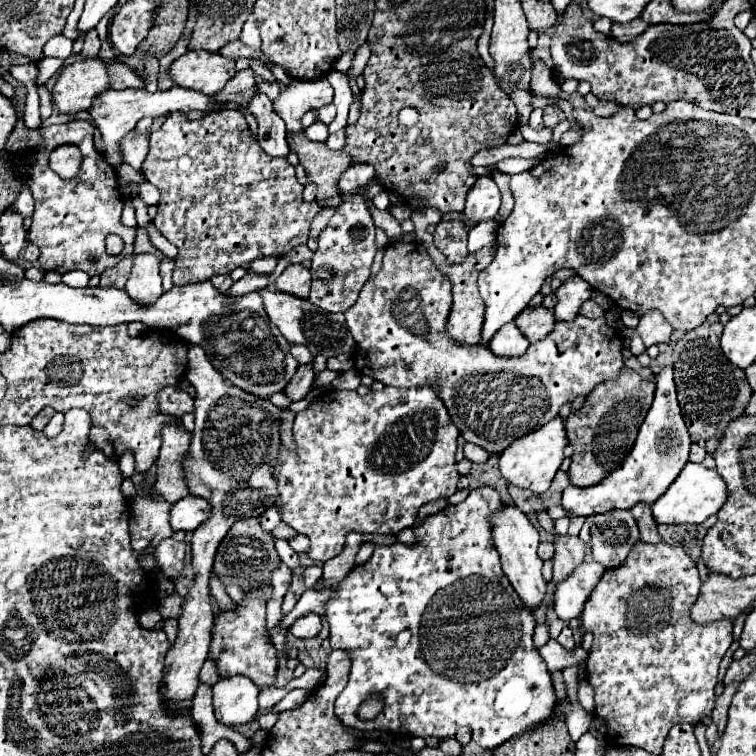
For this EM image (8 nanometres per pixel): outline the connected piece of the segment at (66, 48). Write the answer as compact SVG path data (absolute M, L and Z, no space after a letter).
M54 35L46 45L44 45L44 57L58 57L58 59L68 59L72 55L72 39L66 39L64 35Z

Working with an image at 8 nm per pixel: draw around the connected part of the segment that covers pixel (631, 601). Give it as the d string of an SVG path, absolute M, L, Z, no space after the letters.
M638 541L634 545L634 549L630 551L630 555L626 557L626 561L616 567L616 569L608 569L600 583L596 585L596 589L592 591L590 599L584 605L582 611L582 625L586 631L592 631L594 641L592 641L592 649L586 661L586 673L588 673L588 683L594 687L594 701L596 701L596 717L606 721L608 733L606 733L606 741L610 745L618 745L618 747L642 747L654 755L660 755L662 751L662 743L668 735L668 731L678 725L678 723L698 723L700 717L710 715L714 709L714 687L716 687L716 677L718 677L718 665L726 653L726 649L732 643L732 623L730 621L716 621L716 623L708 623L708 625L698 625L690 619L690 607L694 605L694 601L698 599L700 593L700 577L698 577L698 569L696 565L690 561L690 557L684 553L682 547L678 545L668 545L664 541L660 541L658 545L648 545Z

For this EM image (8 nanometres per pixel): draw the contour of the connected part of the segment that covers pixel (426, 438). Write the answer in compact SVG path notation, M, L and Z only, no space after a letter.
M430 385L424 387L410 387L410 389L396 389L396 387L384 387L382 391L372 391L364 397L360 397L356 391L334 391L328 389L324 391L316 401L312 401L312 405L300 413L296 413L294 419L294 439L296 439L296 451L286 451L286 447L280 449L280 457L278 457L278 467L274 469L274 477L278 477L278 489L280 489L280 497L276 503L282 505L282 521L288 523L290 527L294 527L298 533L304 533L310 537L310 547L308 547L308 555L314 561L328 561L334 555L338 555L346 543L346 535L350 531L358 531L358 533L398 533L404 527L414 527L418 521L418 509L424 503L436 501L438 497L450 497L458 487L458 471L456 471L456 439L458 439L458 427L450 421L448 409L442 405L442 399L438 397L438 391Z

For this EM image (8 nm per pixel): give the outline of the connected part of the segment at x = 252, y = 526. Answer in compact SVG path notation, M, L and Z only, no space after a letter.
M242 519L238 523L234 523L218 547L212 573L220 579L238 577L238 579L250 581L252 585L268 585L272 571L280 565L280 557L276 553L274 539L276 537L272 533L262 529L258 519Z

